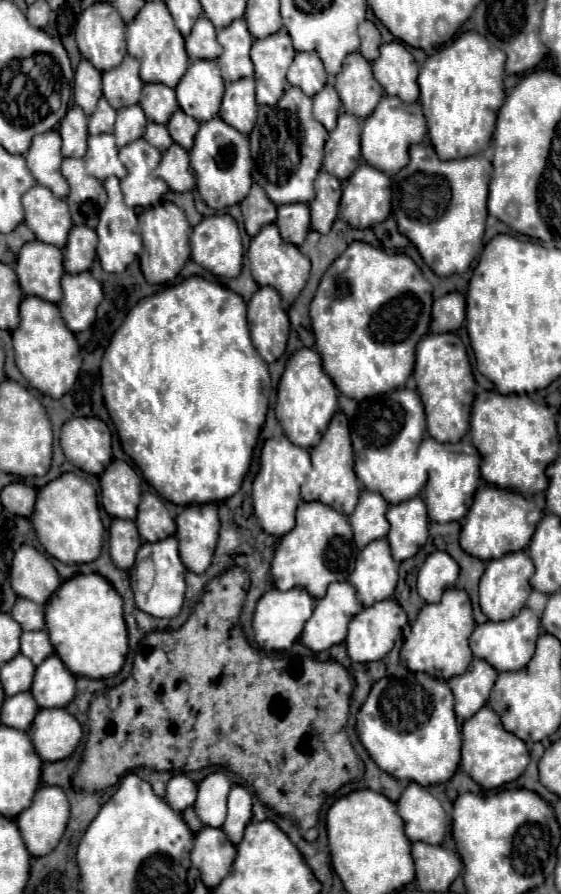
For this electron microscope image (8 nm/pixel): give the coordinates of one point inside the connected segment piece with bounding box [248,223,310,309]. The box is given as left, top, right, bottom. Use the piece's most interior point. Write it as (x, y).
(273, 262)

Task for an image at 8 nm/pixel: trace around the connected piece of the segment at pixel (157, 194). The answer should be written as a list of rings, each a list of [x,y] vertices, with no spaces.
[[[144,139],[132,141],[120,149],[120,161],[128,169],[128,175],[120,181],[120,187],[128,207],[156,205],[168,191],[168,185],[154,177],[160,157],[158,149],[148,145]]]

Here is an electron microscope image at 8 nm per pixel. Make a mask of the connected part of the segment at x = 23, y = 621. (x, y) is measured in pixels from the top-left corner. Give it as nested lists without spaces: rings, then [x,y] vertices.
[[[18,599],[16,605],[12,607],[10,615],[20,623],[24,631],[40,631],[44,629],[44,607],[28,601],[28,599]]]

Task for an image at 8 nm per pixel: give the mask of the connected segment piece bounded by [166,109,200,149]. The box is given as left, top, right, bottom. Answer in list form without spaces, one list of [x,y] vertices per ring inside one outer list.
[[[182,109],[174,111],[174,115],[170,117],[170,121],[166,123],[170,137],[184,149],[190,149],[190,145],[194,143],[194,133],[198,131],[198,121],[194,121],[192,117],[186,117],[186,113],[182,113]]]

